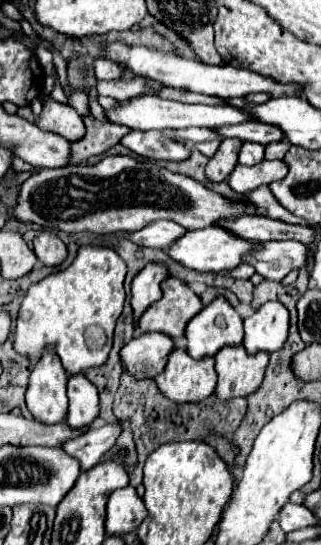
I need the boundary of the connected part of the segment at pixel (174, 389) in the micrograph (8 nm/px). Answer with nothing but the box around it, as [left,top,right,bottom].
[154,347,216,403]

